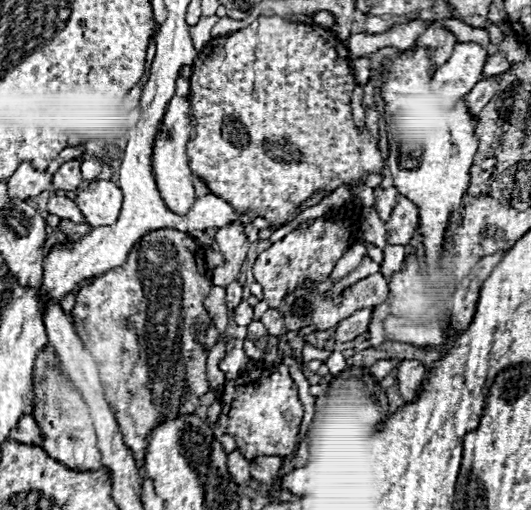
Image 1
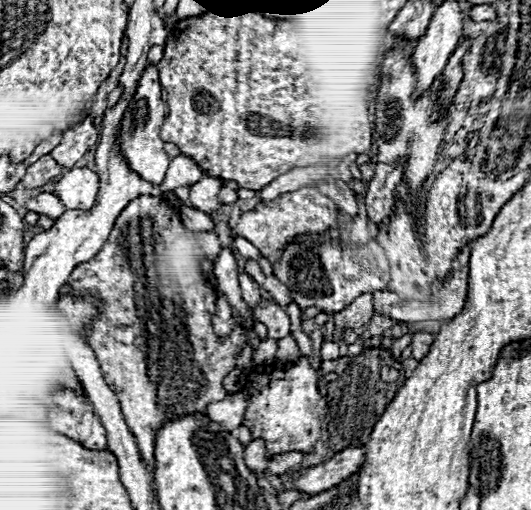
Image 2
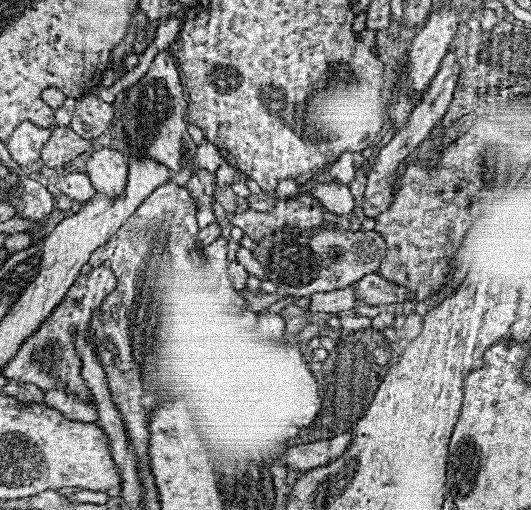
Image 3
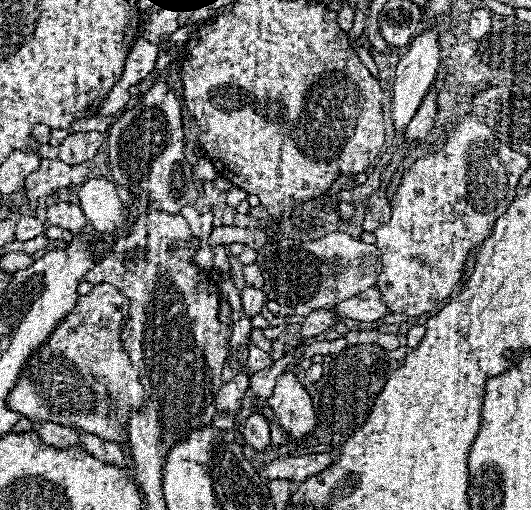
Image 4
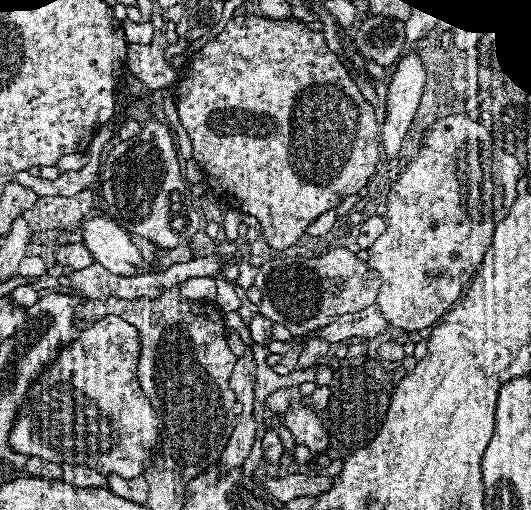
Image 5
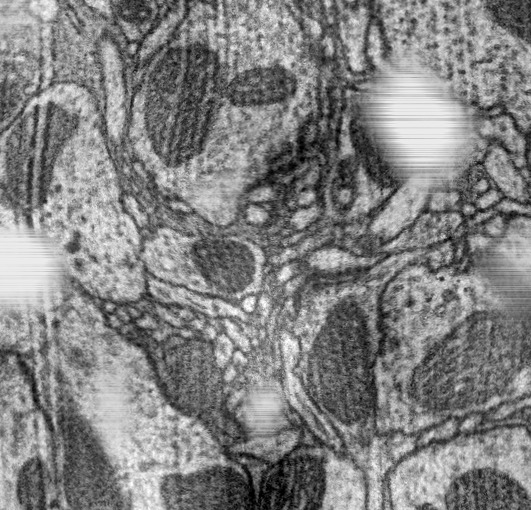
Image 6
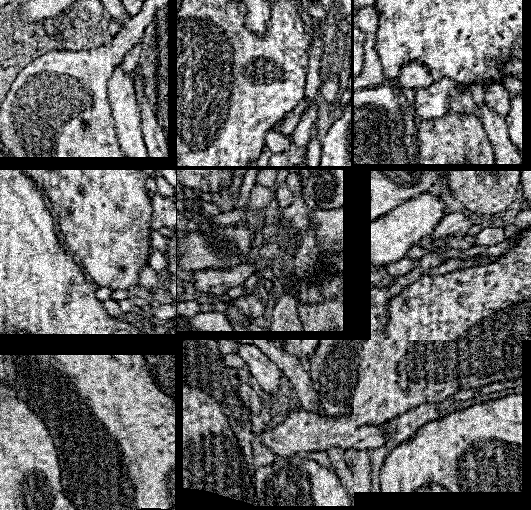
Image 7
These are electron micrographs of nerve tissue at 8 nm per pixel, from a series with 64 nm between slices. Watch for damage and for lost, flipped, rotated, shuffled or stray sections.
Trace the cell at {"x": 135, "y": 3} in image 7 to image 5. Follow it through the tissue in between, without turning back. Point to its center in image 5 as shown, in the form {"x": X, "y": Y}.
{"x": 381, "y": 39}

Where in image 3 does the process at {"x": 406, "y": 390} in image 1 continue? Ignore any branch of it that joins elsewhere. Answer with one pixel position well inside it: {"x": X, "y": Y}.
{"x": 413, "y": 326}

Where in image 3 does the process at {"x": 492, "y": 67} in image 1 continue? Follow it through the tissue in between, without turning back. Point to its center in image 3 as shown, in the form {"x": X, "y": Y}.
{"x": 488, "y": 19}

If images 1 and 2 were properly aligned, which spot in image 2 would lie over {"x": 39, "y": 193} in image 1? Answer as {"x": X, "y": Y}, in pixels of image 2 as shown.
{"x": 11, "y": 190}

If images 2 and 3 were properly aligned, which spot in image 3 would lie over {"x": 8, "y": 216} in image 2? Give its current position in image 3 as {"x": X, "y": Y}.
{"x": 37, "y": 195}

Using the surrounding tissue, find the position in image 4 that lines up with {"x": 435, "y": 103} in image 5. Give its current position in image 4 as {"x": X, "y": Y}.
{"x": 445, "y": 92}

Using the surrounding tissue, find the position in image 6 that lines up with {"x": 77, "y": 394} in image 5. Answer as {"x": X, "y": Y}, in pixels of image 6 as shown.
{"x": 459, "y": 337}

